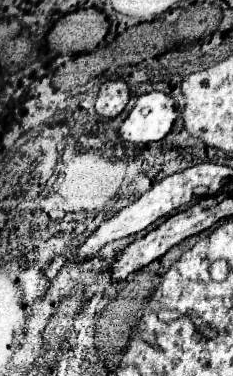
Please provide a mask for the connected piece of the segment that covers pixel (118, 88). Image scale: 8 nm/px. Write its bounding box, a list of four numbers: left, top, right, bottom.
[96,79,130,117]

